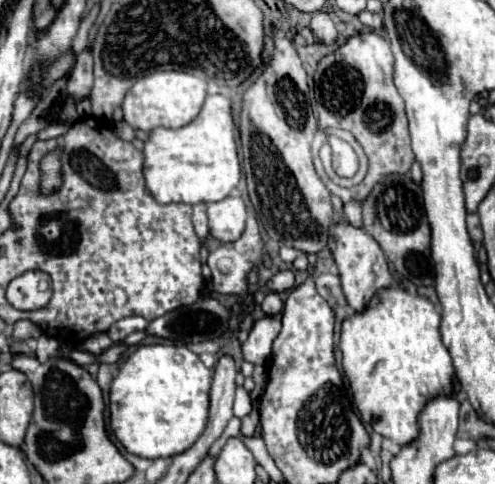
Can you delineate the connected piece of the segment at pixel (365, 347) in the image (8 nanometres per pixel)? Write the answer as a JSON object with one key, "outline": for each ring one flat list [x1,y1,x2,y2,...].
{"outline":[[397,287,379,291,363,313,355,313,347,317,341,325,339,349,343,353,343,369,351,383,355,405,361,413,361,421,369,425,375,433,397,443,399,447,405,447,419,437,417,421,423,407,439,395,453,393,451,387,453,363,449,351,441,341,439,325,441,325,441,315,437,313,435,305,429,299,421,295,411,295,405,289,397,289]]}

